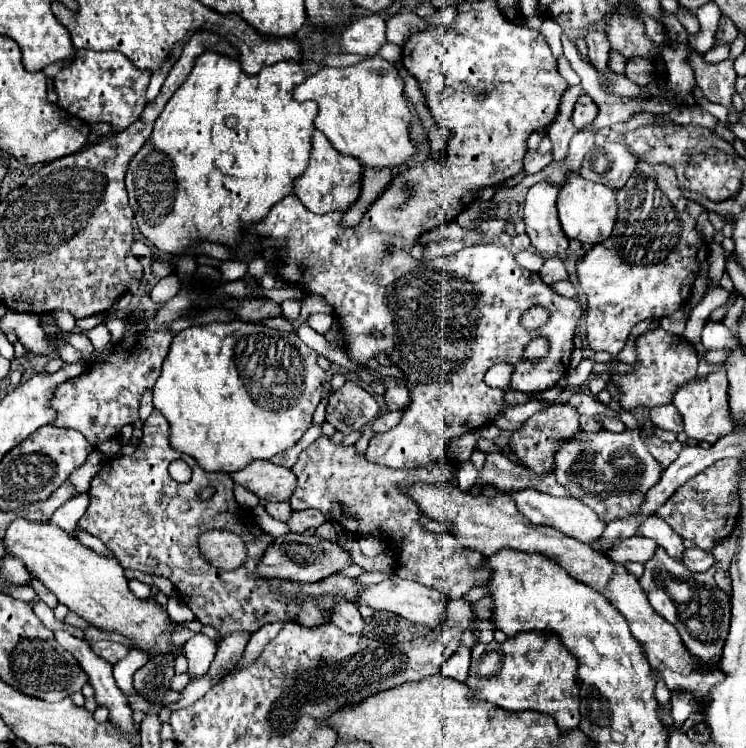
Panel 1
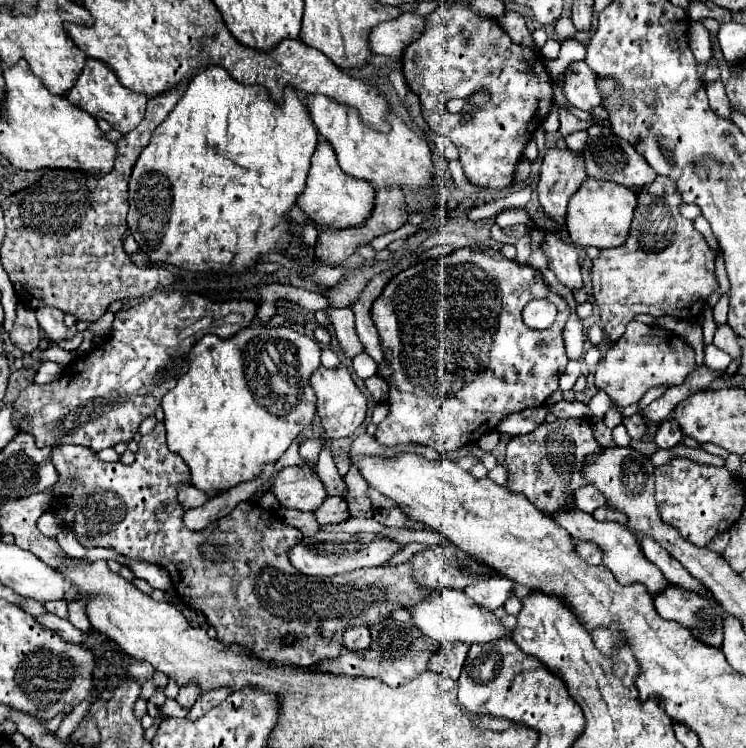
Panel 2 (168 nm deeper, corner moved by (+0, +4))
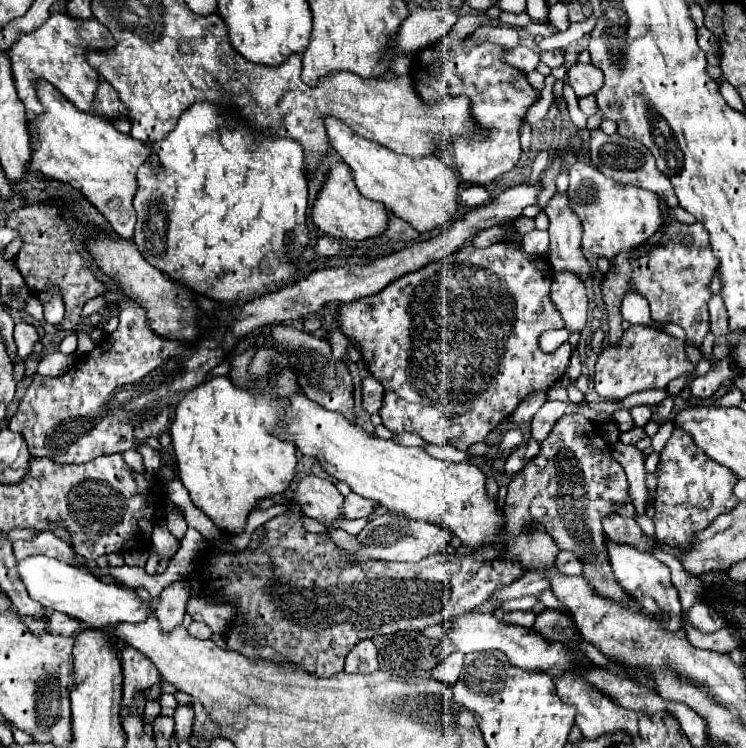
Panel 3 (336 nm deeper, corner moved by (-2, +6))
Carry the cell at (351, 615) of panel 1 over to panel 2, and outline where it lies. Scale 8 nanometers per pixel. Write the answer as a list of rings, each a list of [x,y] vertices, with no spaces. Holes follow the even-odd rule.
[[[358,624],[358,626],[348,626],[344,632],[344,646],[356,650],[364,650],[370,646],[370,632],[368,626]]]

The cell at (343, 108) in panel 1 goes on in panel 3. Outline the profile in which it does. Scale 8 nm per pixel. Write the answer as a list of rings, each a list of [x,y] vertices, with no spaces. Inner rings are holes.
[[[326,118],[328,138],[334,150],[342,156],[342,160],[354,170],[354,182],[362,196],[372,202],[380,202],[408,222],[418,232],[432,232],[438,226],[446,226],[454,214],[458,212],[458,188],[460,180],[454,170],[450,170],[438,156],[428,158],[410,158],[402,154],[394,154],[376,142],[364,140],[362,136],[354,134],[344,122],[336,118]]]

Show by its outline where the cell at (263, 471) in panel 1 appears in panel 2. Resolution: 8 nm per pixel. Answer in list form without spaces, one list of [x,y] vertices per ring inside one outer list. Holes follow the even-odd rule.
[[[310,466],[282,468],[274,474],[270,482],[270,492],[276,496],[280,506],[304,512],[314,512],[314,508],[318,508],[326,498],[324,484],[310,470]]]

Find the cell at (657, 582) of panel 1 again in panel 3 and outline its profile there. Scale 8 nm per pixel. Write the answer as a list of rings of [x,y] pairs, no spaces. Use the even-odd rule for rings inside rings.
[[[696,602],[694,608],[690,608],[688,612],[688,620],[702,632],[716,632],[726,626],[726,620],[710,606],[706,606],[706,602]]]

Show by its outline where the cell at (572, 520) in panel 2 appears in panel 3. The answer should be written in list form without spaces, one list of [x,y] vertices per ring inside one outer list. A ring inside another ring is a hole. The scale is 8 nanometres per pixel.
[[[610,540],[606,542],[606,546],[610,546],[610,562],[612,562],[612,570],[618,578],[618,582],[634,598],[638,598],[638,602],[644,606],[646,614],[652,614],[660,620],[666,616],[666,622],[662,622],[666,626],[666,630],[678,632],[682,628],[682,606],[680,606],[678,590],[670,582],[670,568],[666,564],[658,562],[652,554],[642,554],[642,552],[634,550],[632,546],[614,546]]]

